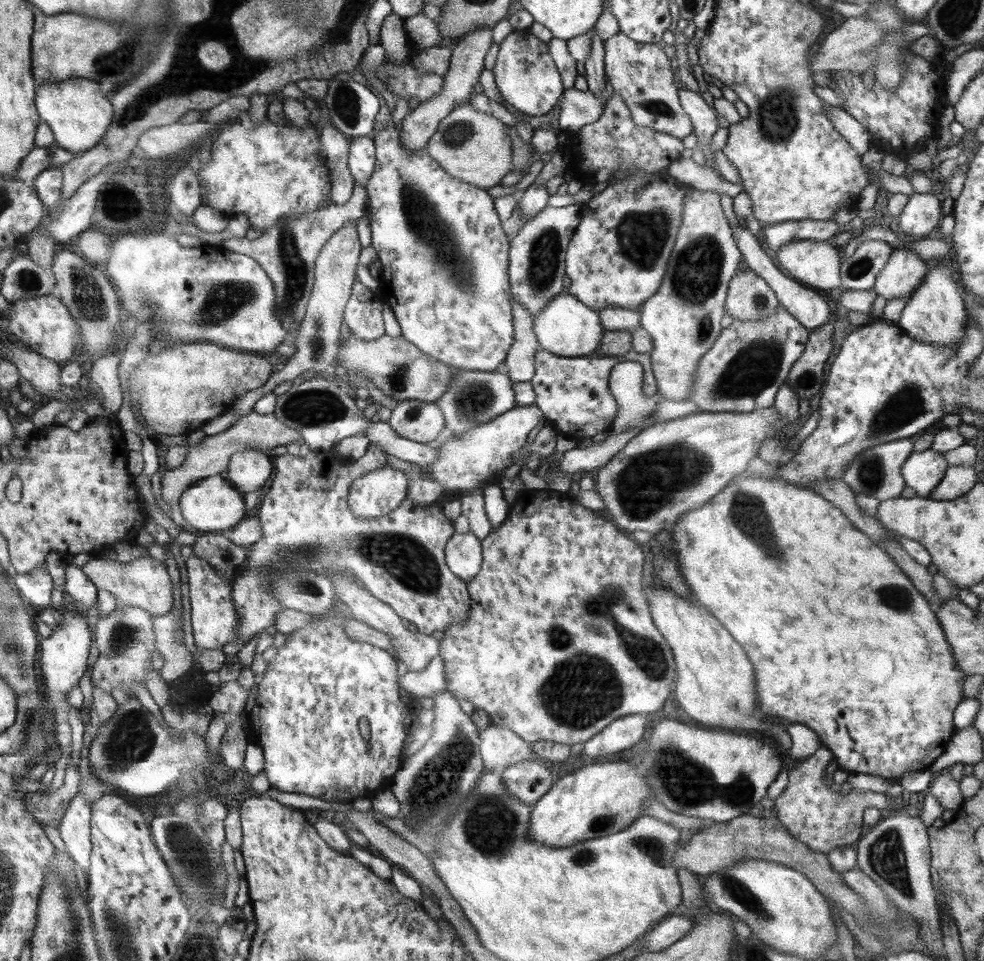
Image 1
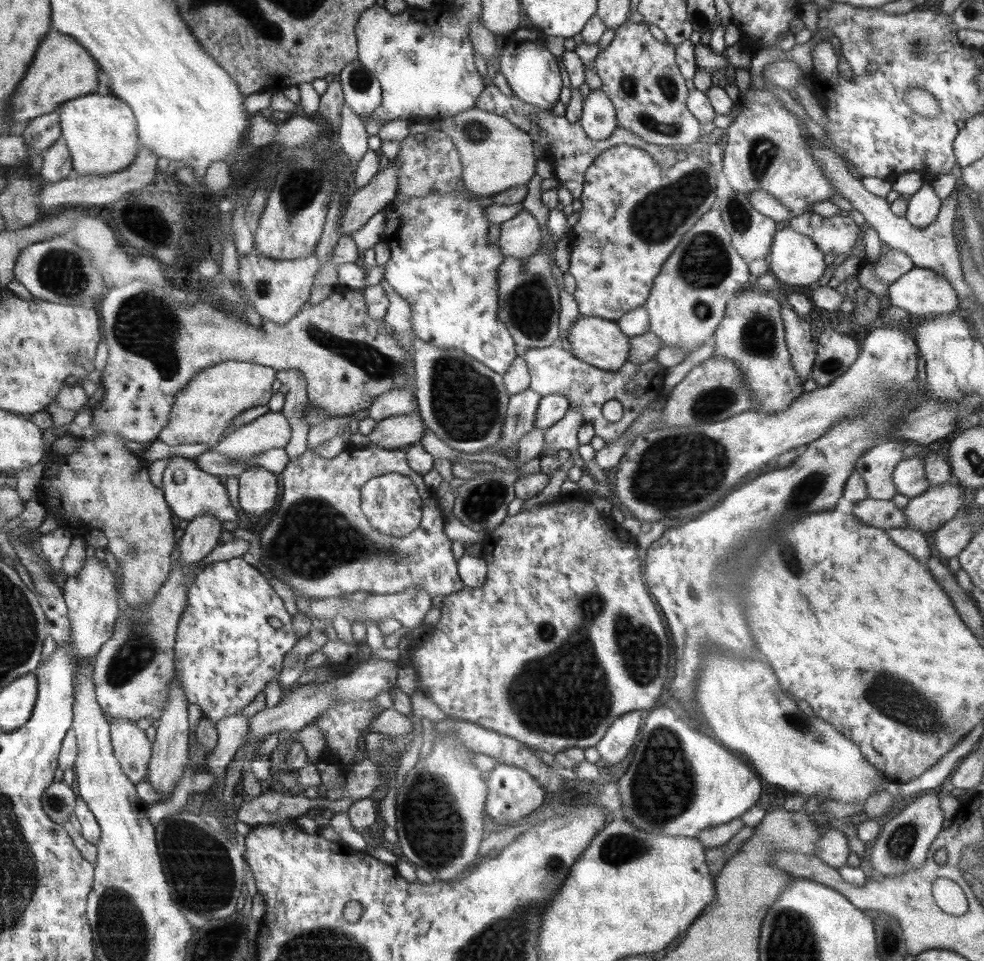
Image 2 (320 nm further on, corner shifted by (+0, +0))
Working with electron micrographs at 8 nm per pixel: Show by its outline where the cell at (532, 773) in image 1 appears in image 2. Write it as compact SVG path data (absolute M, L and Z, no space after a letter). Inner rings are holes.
M499 764L486 774L488 794L485 804L485 814L496 824L512 824L520 818L532 814L534 810L544 802L546 791L540 787L540 783L526 770Z

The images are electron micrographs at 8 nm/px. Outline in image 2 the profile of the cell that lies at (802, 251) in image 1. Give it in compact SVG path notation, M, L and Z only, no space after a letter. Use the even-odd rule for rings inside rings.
M789 226L784 227L782 230L777 230L774 235L768 255L769 272L774 274L778 283L782 282L801 287L812 285L821 280L824 271L827 270L824 256L809 236L800 234Z

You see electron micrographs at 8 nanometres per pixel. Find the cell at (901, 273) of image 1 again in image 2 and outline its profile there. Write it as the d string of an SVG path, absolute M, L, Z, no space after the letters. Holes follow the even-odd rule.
M914 266L888 288L890 304L914 318L954 313L959 298L950 282L927 268Z

